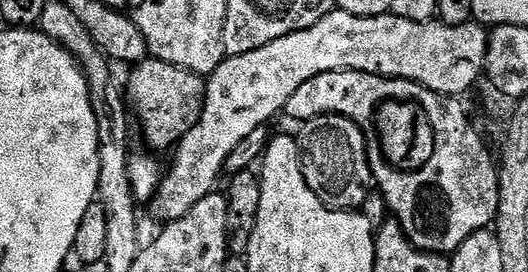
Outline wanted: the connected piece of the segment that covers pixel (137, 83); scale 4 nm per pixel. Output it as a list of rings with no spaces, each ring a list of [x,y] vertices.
[[[155,59],[133,64],[130,71],[132,74],[128,77],[126,97],[131,108],[140,112],[140,121],[144,124],[149,143],[171,150],[202,119],[205,78],[201,74],[191,73],[189,69]]]

